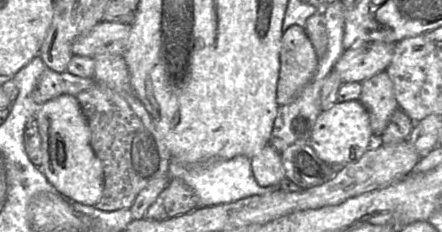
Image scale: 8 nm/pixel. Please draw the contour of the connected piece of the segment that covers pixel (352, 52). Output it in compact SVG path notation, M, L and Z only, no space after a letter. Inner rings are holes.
M367 42L345 50L336 62L335 70L343 84L360 82L385 71L391 63L395 44Z

